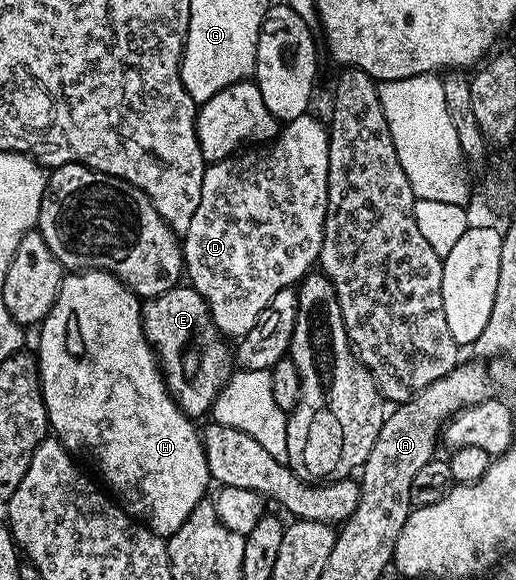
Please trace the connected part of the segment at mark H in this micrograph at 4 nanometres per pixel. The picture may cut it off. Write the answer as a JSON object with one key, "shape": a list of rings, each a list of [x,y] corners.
{"shape":[[[102,269],[74,271],[63,276],[62,286],[56,295],[56,303],[52,303],[52,311],[48,311],[48,315],[40,323],[38,331],[38,349],[36,348],[38,378],[42,384],[46,419],[53,436],[62,442],[64,448],[73,451],[75,454],[87,453],[98,464],[103,479],[110,484],[111,490],[109,489],[109,492],[113,494],[118,504],[131,517],[141,521],[147,529],[151,529],[159,535],[169,535],[180,531],[180,527],[184,527],[188,515],[192,515],[192,511],[207,496],[206,488],[212,485],[212,478],[208,467],[208,459],[204,455],[199,426],[194,426],[197,424],[187,417],[186,413],[174,401],[170,390],[166,388],[166,378],[162,376],[154,347],[148,343],[148,339],[144,335],[142,301],[120,278],[114,277],[111,273],[105,273]]]}

